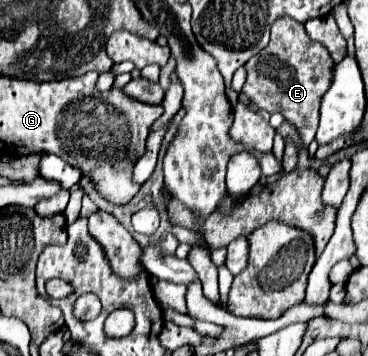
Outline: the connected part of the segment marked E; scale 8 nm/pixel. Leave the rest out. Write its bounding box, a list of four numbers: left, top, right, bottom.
[242,17,334,147]

